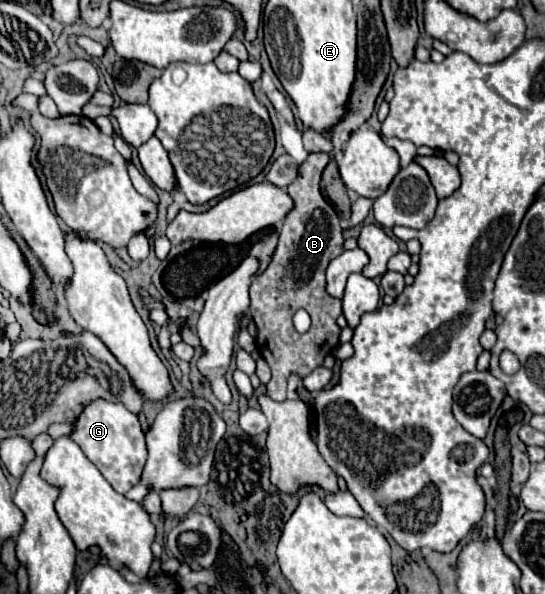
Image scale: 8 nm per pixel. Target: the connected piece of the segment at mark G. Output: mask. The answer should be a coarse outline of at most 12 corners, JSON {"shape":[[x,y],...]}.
{"shape":[[122,402],[84,404],[68,434],[118,494],[140,482],[146,440]]}

